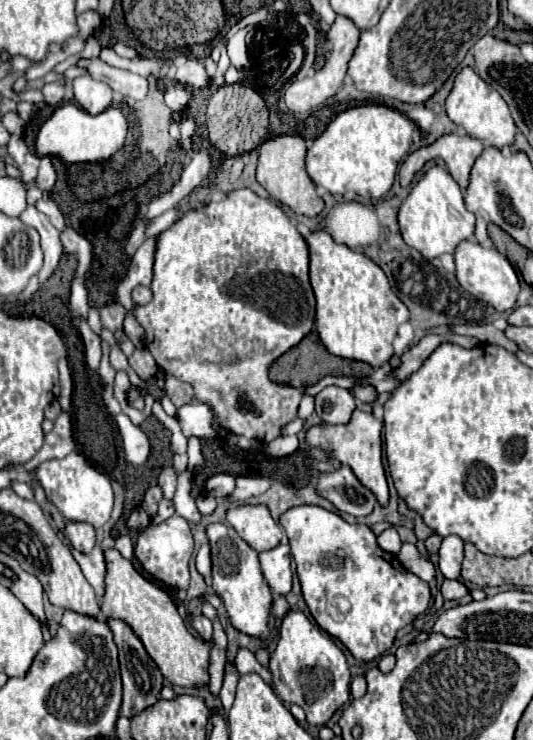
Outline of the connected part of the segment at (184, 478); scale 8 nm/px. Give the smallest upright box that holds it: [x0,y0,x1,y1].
[173,470,201,524]

